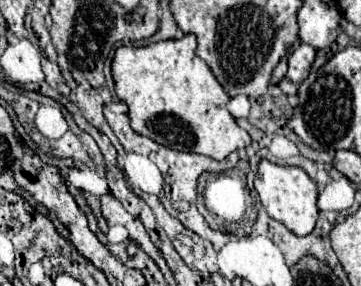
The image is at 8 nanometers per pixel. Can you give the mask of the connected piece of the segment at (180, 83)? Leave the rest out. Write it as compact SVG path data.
M192 35L144 47L118 47L112 59L112 77L118 99L128 105L132 129L164 147L202 153L220 161L250 143L250 135L236 125L226 109L230 97L196 55L196 37Z

